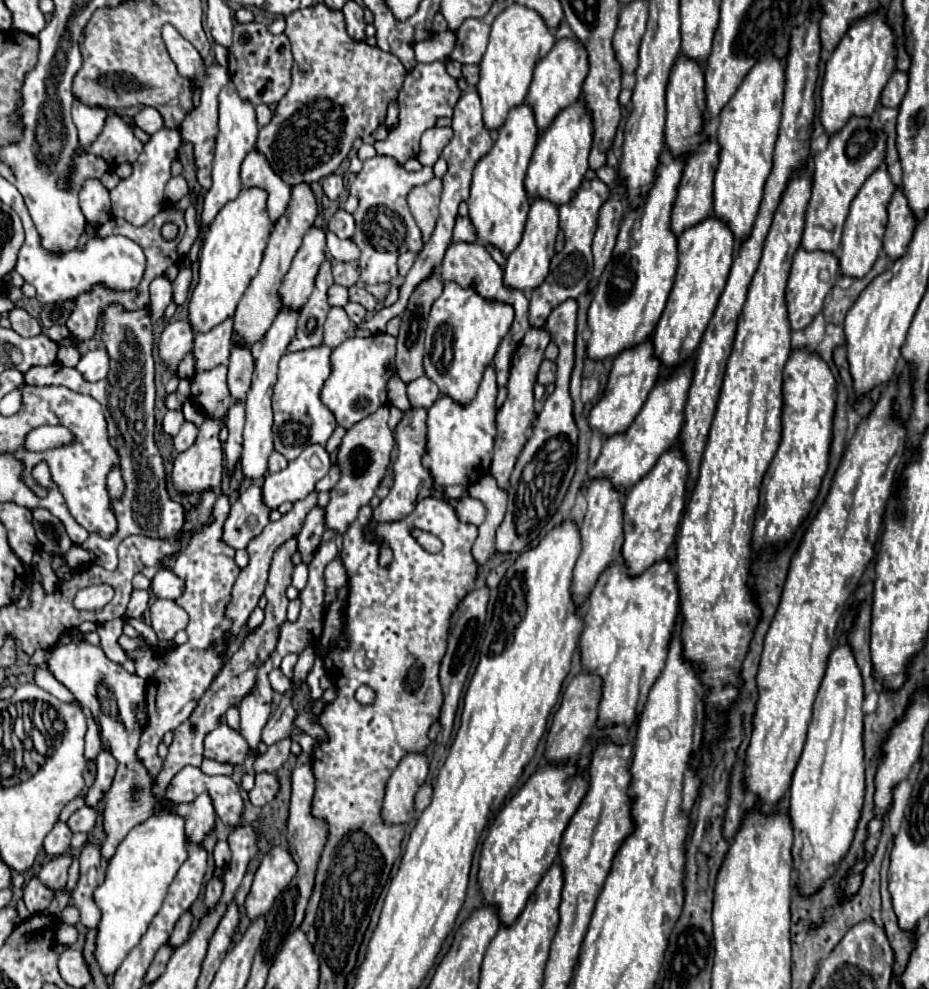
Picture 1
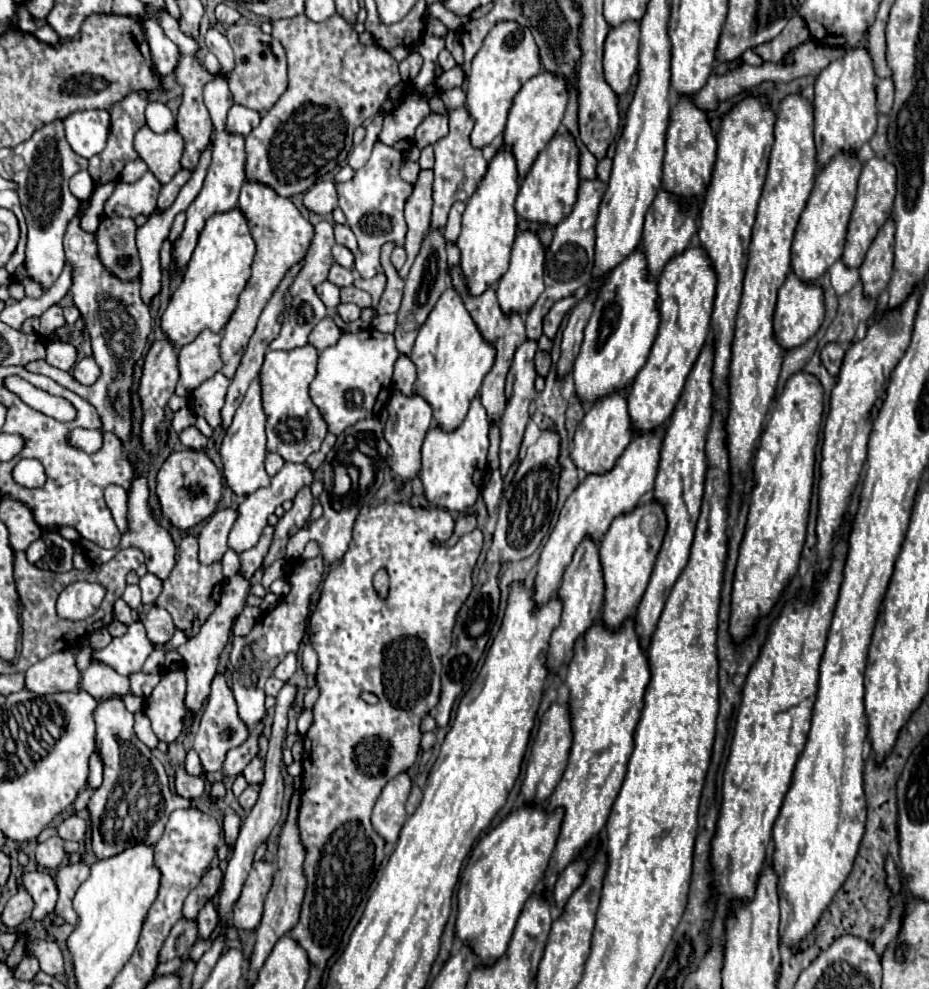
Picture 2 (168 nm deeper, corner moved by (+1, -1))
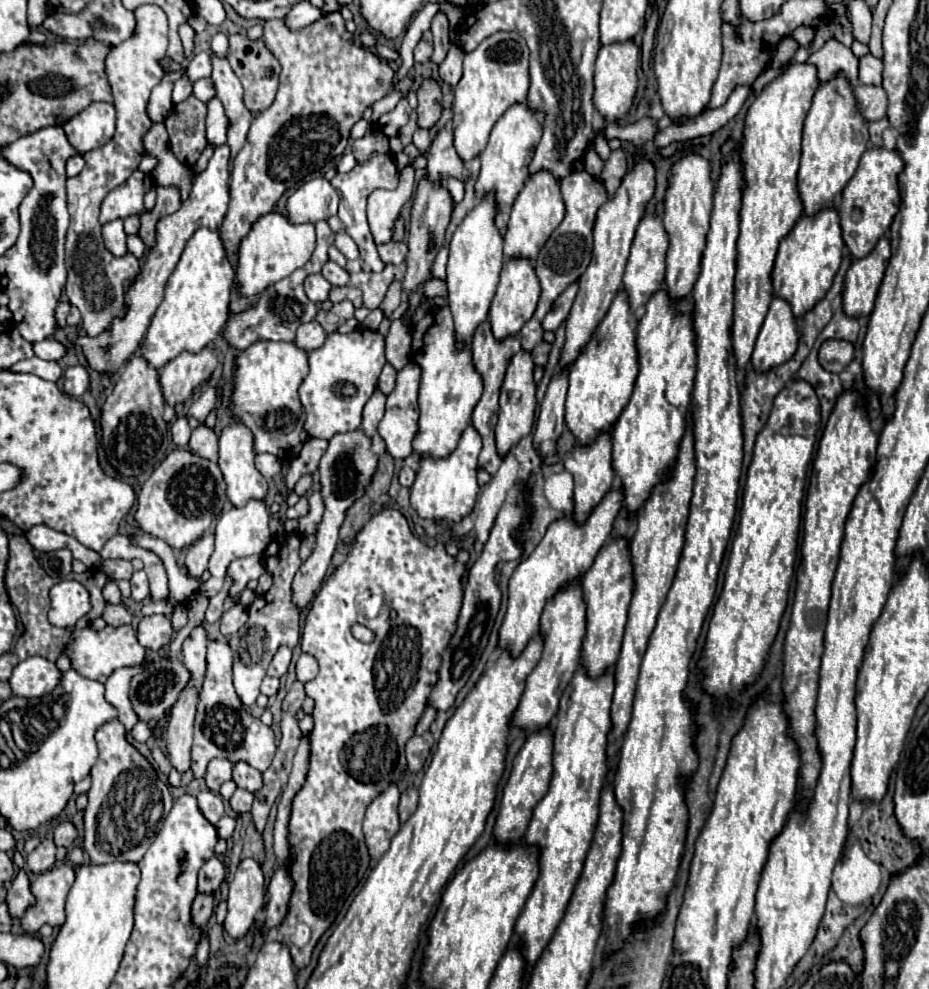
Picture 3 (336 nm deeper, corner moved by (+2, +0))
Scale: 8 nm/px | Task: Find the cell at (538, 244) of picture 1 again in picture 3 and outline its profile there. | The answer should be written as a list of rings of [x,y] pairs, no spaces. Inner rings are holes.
[[[526,257],[506,259],[502,267],[502,275],[500,275],[500,285],[490,305],[490,323],[492,323],[494,337],[504,339],[508,335],[516,335],[522,329],[522,325],[532,317],[538,297],[540,297],[540,281],[538,281],[532,261]]]

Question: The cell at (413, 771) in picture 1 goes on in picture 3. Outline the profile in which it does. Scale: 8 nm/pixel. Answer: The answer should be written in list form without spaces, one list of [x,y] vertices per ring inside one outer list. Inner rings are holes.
[[[390,785],[366,809],[364,835],[370,847],[370,857],[374,861],[378,861],[388,851],[390,839],[400,829],[398,801],[400,801],[400,791],[396,785]]]

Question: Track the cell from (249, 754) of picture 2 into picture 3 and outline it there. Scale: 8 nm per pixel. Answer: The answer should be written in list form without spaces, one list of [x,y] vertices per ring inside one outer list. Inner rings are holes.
[[[212,759],[210,765],[208,765],[208,771],[206,771],[206,785],[212,789],[212,791],[218,791],[222,783],[230,781],[232,779],[232,761],[228,759]]]

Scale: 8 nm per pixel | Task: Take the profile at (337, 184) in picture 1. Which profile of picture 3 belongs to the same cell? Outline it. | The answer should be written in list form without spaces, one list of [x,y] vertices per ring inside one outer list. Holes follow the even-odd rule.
[[[324,177],[304,181],[288,197],[286,209],[292,223],[316,223],[337,214],[339,196]]]

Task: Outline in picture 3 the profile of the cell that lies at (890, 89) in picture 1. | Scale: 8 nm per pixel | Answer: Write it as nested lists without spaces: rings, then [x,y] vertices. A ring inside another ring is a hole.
[[[856,85],[854,93],[860,101],[860,111],[866,121],[876,121],[886,117],[886,91],[880,85]]]

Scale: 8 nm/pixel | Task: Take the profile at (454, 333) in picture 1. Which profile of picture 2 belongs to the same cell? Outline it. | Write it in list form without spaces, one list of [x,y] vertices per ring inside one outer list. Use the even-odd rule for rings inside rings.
[[[449,286],[421,326],[411,350],[411,360],[417,366],[417,394],[431,406],[433,422],[443,432],[453,432],[465,420],[473,398],[479,394],[481,382],[495,360],[495,348],[481,338],[461,296]]]

